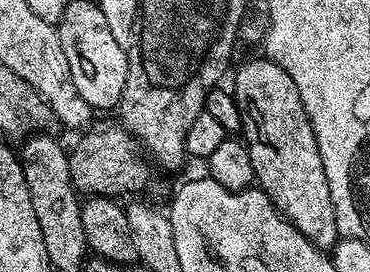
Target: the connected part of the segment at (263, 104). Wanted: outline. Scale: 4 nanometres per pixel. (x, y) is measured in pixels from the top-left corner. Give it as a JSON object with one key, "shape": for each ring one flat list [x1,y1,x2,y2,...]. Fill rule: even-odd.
{"shape":[[268,58,250,60,242,65,234,80,238,83,236,99,244,109,244,143,250,150,252,170,257,187,273,202,274,207,285,216,288,223,296,226,304,238,308,238,323,250,333,249,338,243,338,227,336,226,336,210,332,206,332,194,328,190,328,178,324,178,324,162,320,162,320,146,316,146,316,134,312,130,312,122,304,110,304,102,300,102,300,90,296,90,296,82,284,74,280,65,272,63]]}

